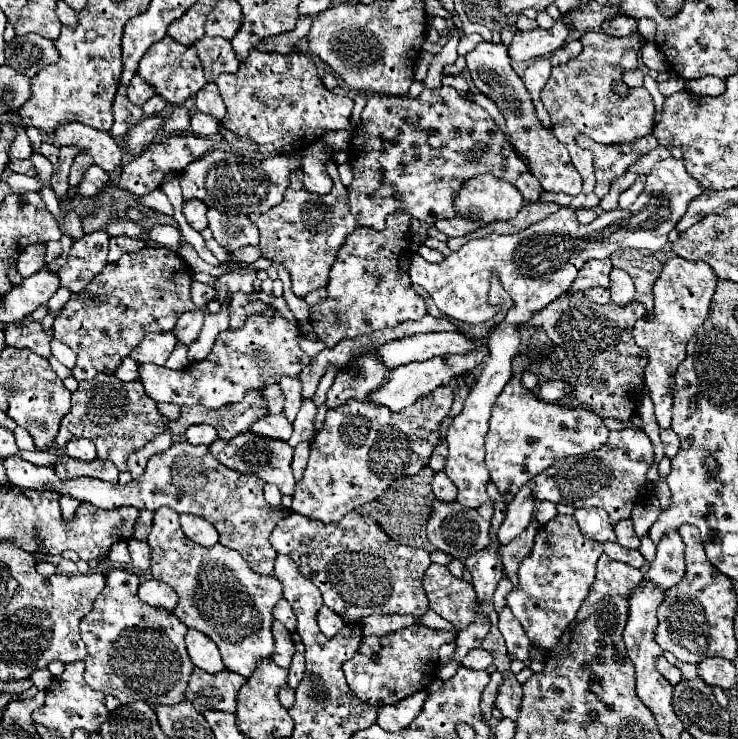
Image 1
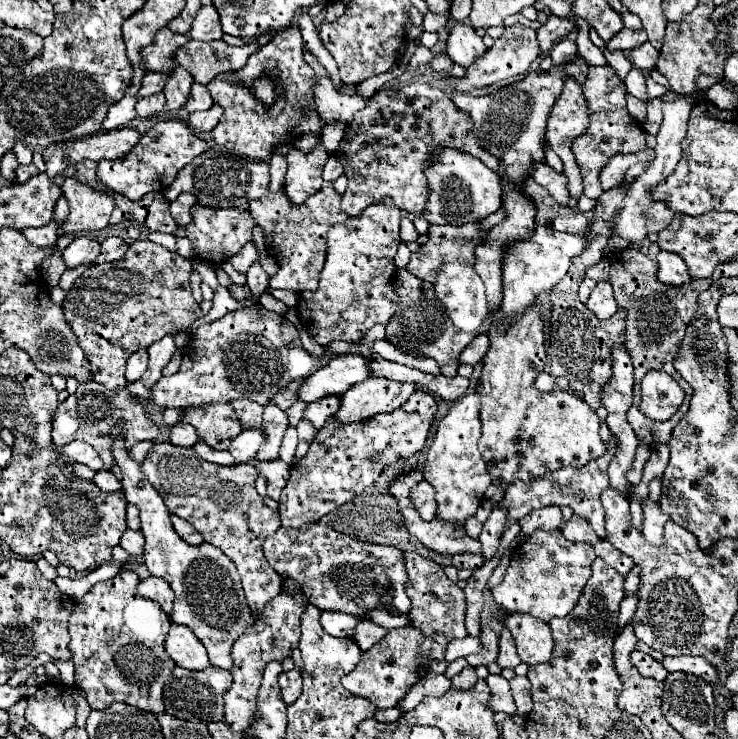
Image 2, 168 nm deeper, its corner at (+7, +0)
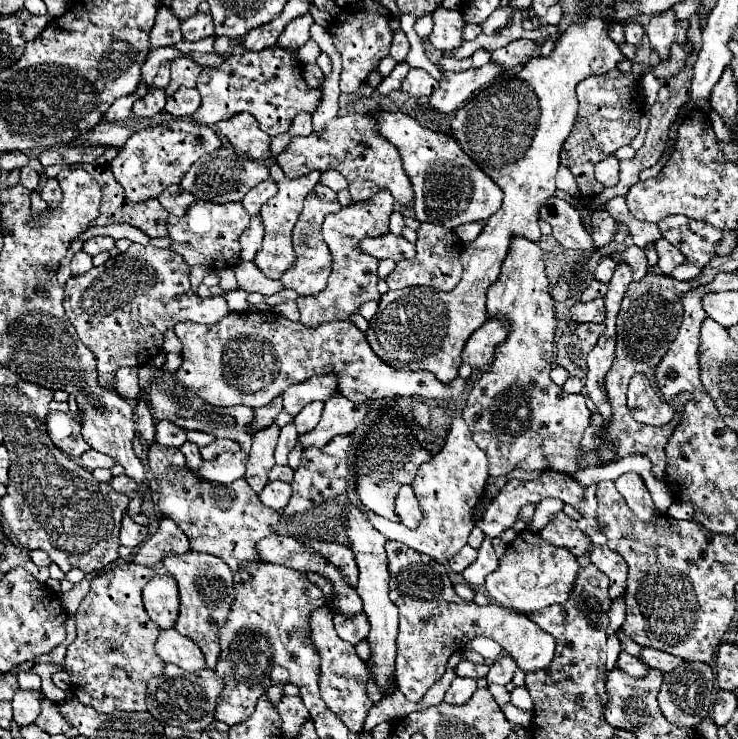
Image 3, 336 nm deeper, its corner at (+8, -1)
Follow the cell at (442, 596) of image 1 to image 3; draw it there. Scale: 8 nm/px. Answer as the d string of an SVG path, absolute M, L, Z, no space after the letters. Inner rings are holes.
M387 541L385 551L391 573L389 599L399 609L395 679L397 689L409 701L419 703L427 689L445 673L447 659L455 651L461 651L473 637L483 635L497 641L525 673L545 669L551 663L555 653L555 639L533 621L529 621L529 617L499 605L481 607L477 603L459 599L445 567L403 543Z

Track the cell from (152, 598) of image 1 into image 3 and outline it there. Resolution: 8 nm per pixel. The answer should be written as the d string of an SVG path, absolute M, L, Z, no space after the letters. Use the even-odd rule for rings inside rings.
M155 575L143 587L143 603L149 619L159 625L159 629L175 627L179 615L179 589L173 577Z

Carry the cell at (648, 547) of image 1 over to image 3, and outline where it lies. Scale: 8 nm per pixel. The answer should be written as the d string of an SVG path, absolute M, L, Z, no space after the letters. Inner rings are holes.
M621 599L621 601L615 601L613 605L611 605L611 609L609 609L609 629L607 629L607 635L613 635L613 633L617 633L619 629L621 629L621 625L623 625L623 621L625 621L625 601Z

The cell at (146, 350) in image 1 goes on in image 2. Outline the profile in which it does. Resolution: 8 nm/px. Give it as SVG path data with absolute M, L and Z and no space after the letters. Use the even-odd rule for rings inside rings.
M140 348L138 352L132 352L128 358L128 366L126 366L126 380L134 382L142 378L146 368L148 368L148 350Z

